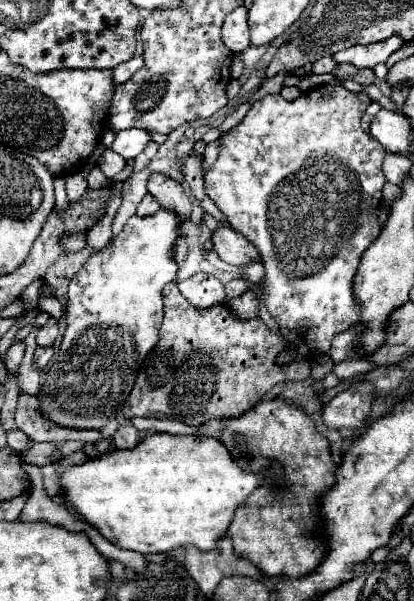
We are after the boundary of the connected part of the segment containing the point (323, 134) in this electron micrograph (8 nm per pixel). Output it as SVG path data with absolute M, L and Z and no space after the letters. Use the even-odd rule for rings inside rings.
M327 82L321 84L305 94L301 94L297 100L285 100L281 94L273 94L273 96L265 96L263 100L257 100L251 110L247 112L247 116L243 118L243 122L239 126L235 126L231 132L227 132L221 138L221 152L219 158L215 160L215 164L211 166L211 170L205 174L205 190L209 194L209 198L217 204L217 208L225 214L229 226L243 234L249 242L253 242L261 254L263 266L265 266L265 282L261 284L261 292L267 304L269 314L279 322L279 330L281 334L291 342L293 350L285 350L279 356L279 362L289 362L293 356L309 356L309 352L319 352L325 354L329 352L331 340L335 334L349 330L351 326L357 324L359 320L359 304L353 298L353 276L359 268L359 260L361 254L369 248L369 244L381 234L381 224L377 220L377 212L379 212L379 204L381 204L381 190L383 184L387 182L387 178L381 172L381 164L385 158L385 150L383 146L371 138L369 132L365 132L361 128L361 116L365 112L365 108L371 104L371 98L365 92L347 92L343 88L341 82Z

